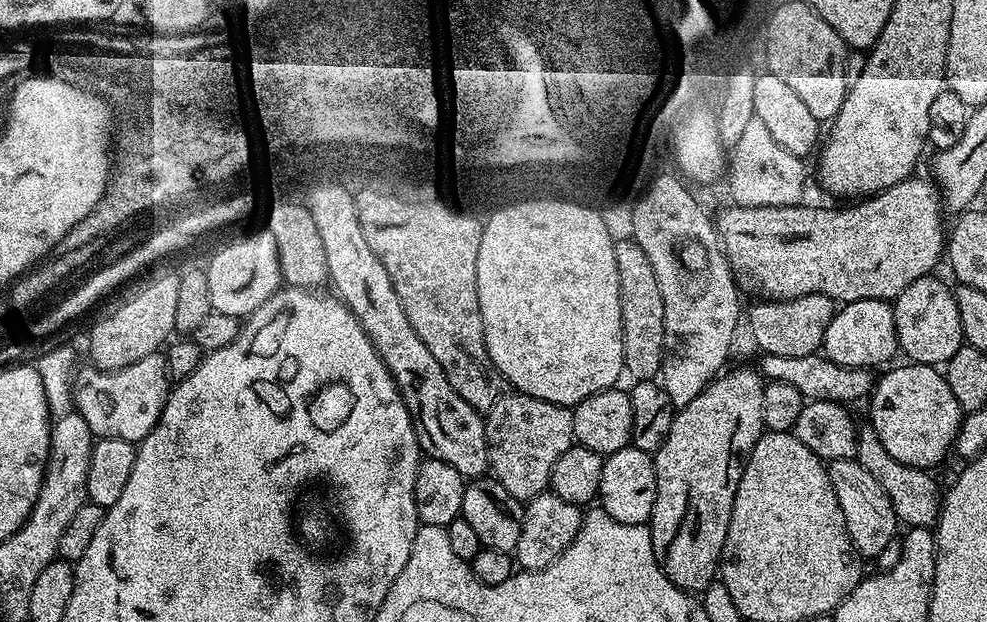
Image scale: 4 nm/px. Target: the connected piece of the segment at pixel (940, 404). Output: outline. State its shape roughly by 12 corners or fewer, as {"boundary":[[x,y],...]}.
{"boundary":[[939,367],[875,381],[870,426],[898,462],[935,469],[962,411]]}

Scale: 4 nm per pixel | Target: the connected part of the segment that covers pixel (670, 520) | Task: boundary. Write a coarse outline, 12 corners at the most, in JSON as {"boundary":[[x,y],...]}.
{"boundary":[[727,372],[654,454],[654,554],[689,594],[717,579],[765,381]]}

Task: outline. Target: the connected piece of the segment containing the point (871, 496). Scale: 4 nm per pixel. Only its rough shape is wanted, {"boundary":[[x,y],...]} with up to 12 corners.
{"boundary":[[857,459],[826,467],[864,558],[898,536],[886,490]]}

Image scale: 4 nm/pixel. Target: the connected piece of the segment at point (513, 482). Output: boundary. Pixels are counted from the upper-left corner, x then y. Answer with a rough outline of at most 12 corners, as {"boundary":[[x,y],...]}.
{"boundary":[[501,396],[484,416],[491,475],[521,502],[574,444],[571,407]]}

